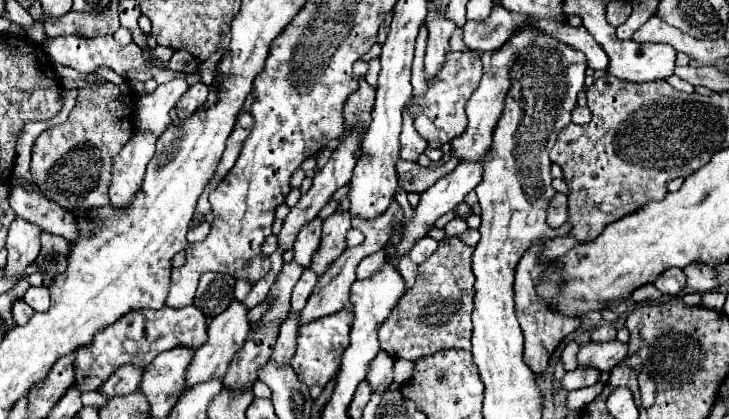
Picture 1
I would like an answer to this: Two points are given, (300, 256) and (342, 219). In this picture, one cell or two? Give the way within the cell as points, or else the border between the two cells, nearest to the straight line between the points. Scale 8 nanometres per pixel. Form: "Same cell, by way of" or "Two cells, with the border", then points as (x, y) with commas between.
Two cells, with the border (309, 267), (311, 265), (312, 257), (314, 257), (315, 252), (317, 251), (319, 244), (321, 243), (322, 225), (324, 221)

